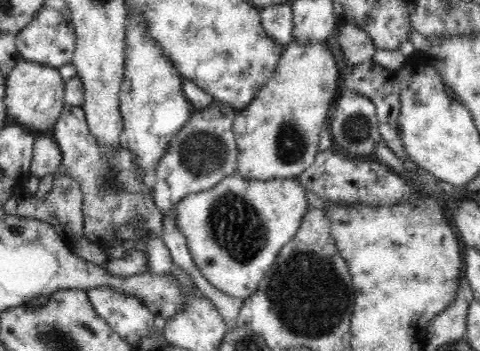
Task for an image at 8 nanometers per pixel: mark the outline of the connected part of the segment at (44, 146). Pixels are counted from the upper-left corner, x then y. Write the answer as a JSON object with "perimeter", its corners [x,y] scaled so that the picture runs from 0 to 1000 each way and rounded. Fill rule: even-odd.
{"perimeter":[[[108,385],[77,393],[71,410],[71,436],[65,453],[65,496],[90,504],[119,484],[129,459],[129,433]]]}

